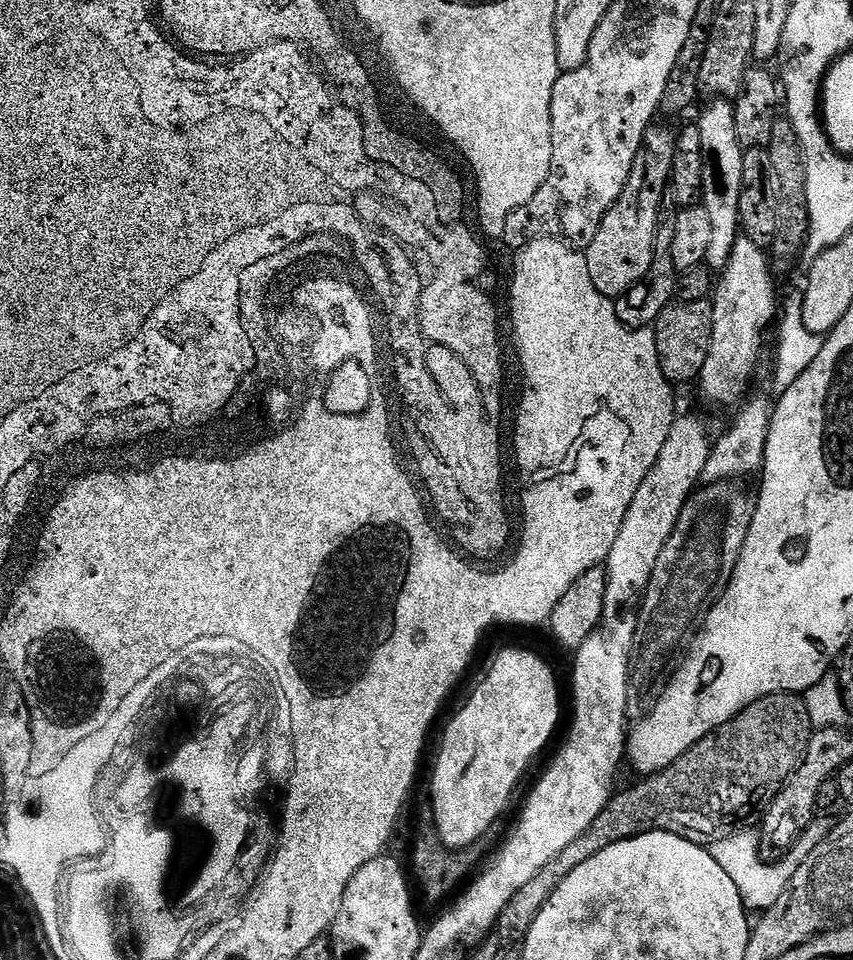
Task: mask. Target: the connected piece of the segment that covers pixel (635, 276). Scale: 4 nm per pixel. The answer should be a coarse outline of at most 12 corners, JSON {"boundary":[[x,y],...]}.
{"boundary":[[649,126],[586,249],[621,296],[650,270],[677,133]]}

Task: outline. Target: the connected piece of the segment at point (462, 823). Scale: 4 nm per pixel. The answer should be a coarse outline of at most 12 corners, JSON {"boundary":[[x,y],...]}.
{"boundary":[[504,648],[444,732],[430,811],[464,850],[560,720],[536,652]]}

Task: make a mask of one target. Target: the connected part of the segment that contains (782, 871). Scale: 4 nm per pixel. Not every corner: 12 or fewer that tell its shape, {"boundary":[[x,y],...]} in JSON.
{"boundary":[[813,819],[767,864],[762,840],[736,830],[711,841],[714,862],[738,886],[745,909],[782,898],[829,821]]}

